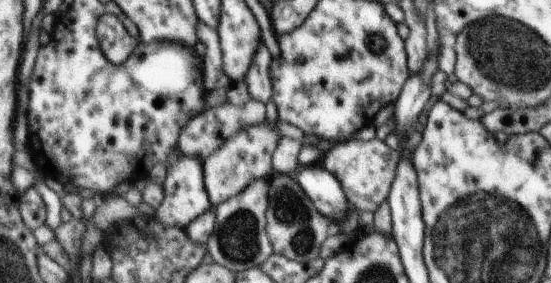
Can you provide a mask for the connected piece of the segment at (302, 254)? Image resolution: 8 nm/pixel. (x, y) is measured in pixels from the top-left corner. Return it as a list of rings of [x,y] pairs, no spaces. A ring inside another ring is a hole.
[[[273,173],[269,181],[269,202],[265,216],[267,234],[270,243],[273,245],[273,253],[307,264],[310,260],[319,257],[322,243],[333,231],[333,220],[324,217],[314,207],[311,199],[306,199],[304,191],[300,189],[300,185],[290,175]],[[306,211],[308,211],[308,217],[306,217]]]

